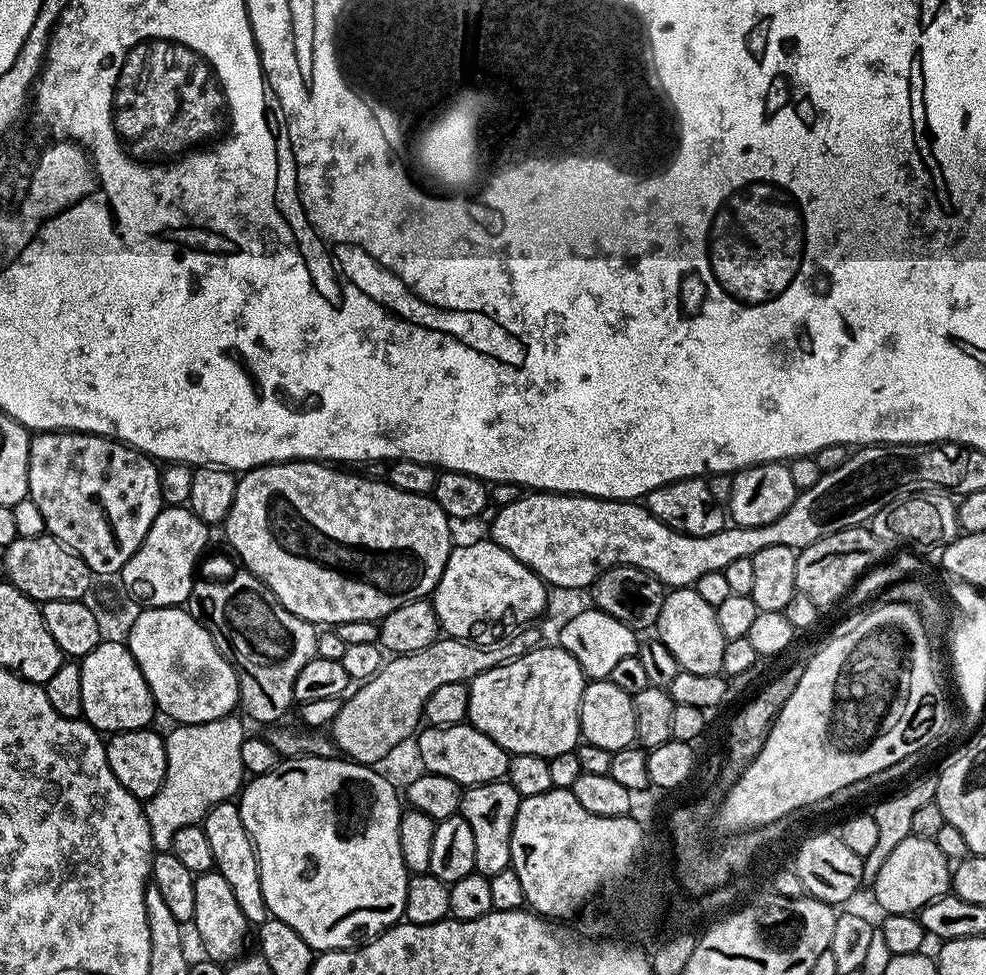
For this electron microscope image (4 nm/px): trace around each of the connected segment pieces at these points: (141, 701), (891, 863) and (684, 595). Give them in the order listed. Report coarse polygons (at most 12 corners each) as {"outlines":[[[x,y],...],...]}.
{"outlines":[[[127,643],[79,661],[83,719],[104,734],[149,727],[154,701]],[[911,835],[882,862],[874,893],[887,915],[949,895],[950,861]],[[695,587],[671,589],[655,635],[681,672],[717,674],[728,641]]]}

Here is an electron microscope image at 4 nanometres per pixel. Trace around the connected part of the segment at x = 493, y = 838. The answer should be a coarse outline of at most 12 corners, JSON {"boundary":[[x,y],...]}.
{"boundary":[[507,779],[463,789],[479,875],[511,865],[521,799]]}

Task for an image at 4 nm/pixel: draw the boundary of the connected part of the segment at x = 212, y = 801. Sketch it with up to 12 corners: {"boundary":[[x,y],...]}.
{"boundary":[[223,720],[167,733],[166,778],[143,801],[156,852],[241,791],[246,731]]}

